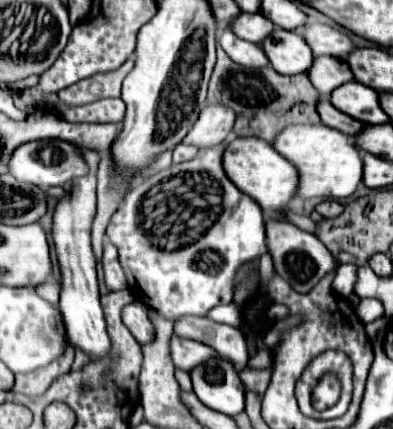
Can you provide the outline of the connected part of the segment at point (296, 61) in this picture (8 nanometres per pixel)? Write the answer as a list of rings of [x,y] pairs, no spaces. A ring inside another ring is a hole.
[[[274,28],[274,34],[260,44],[264,48],[266,58],[278,70],[278,74],[300,74],[308,72],[314,54],[304,42],[304,38],[296,32],[288,32],[282,28]]]

